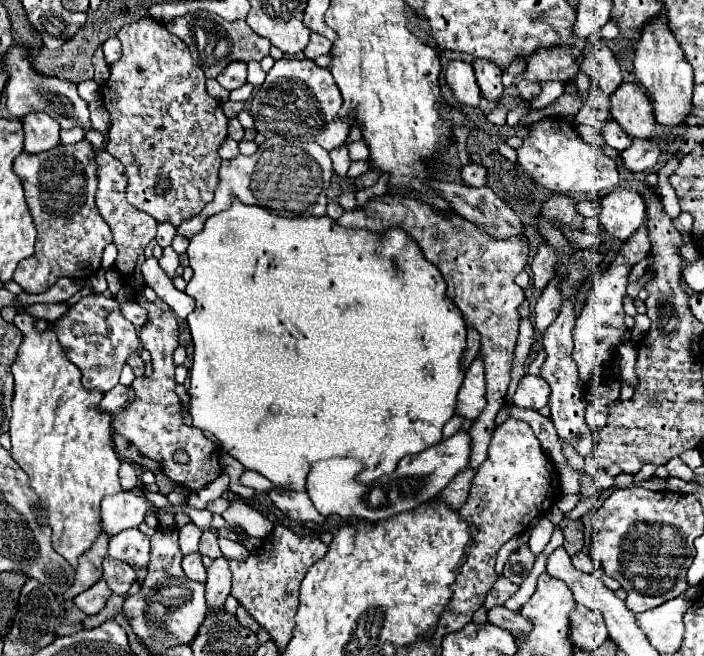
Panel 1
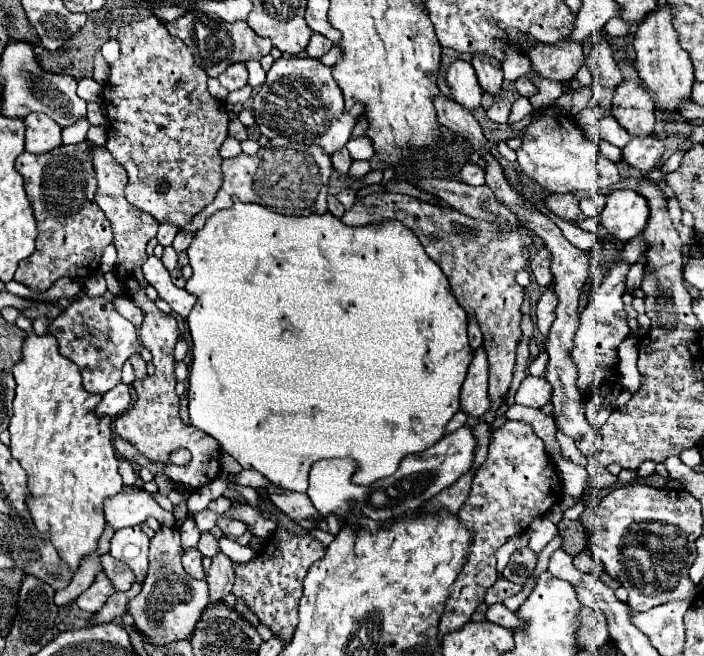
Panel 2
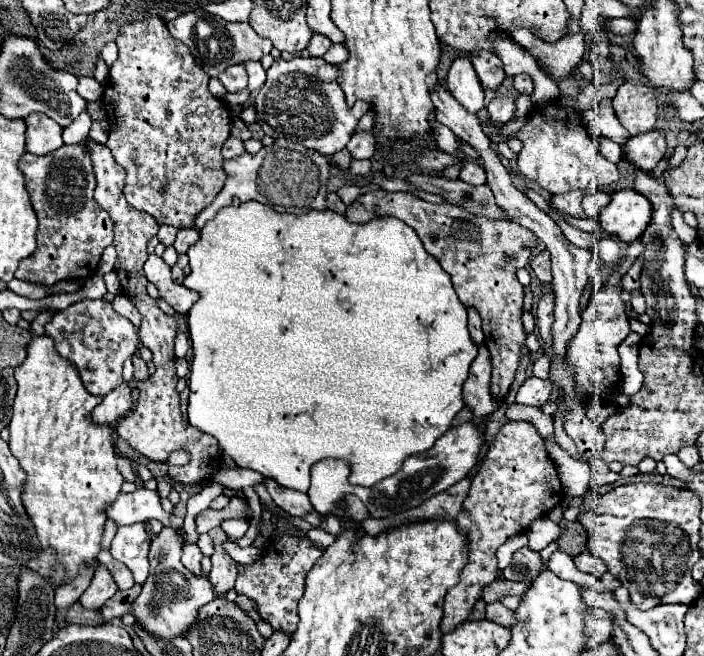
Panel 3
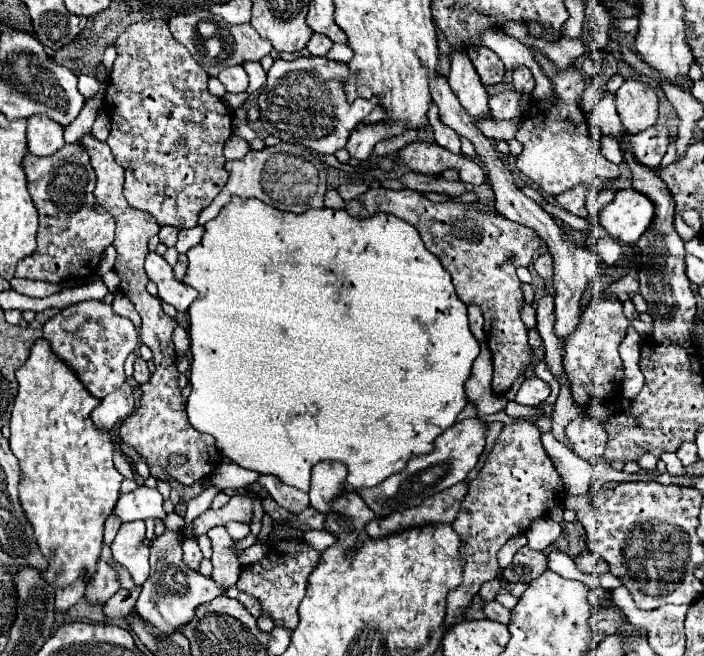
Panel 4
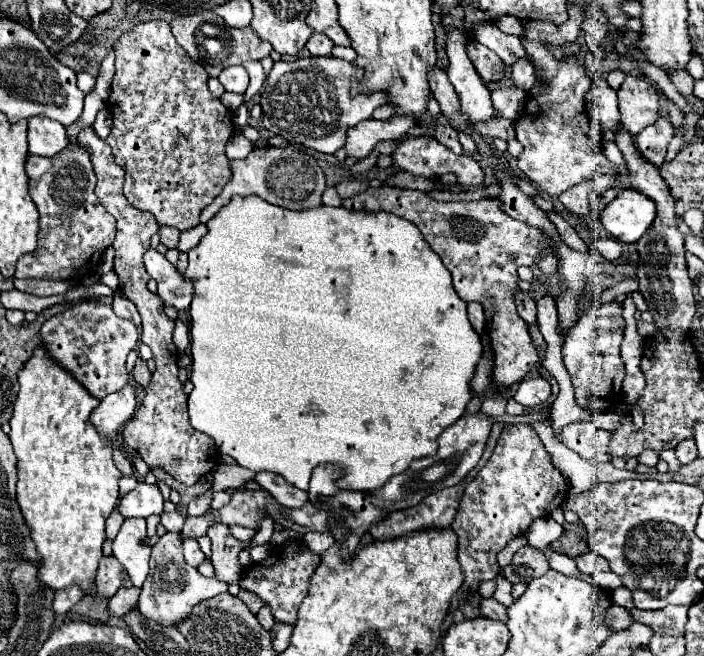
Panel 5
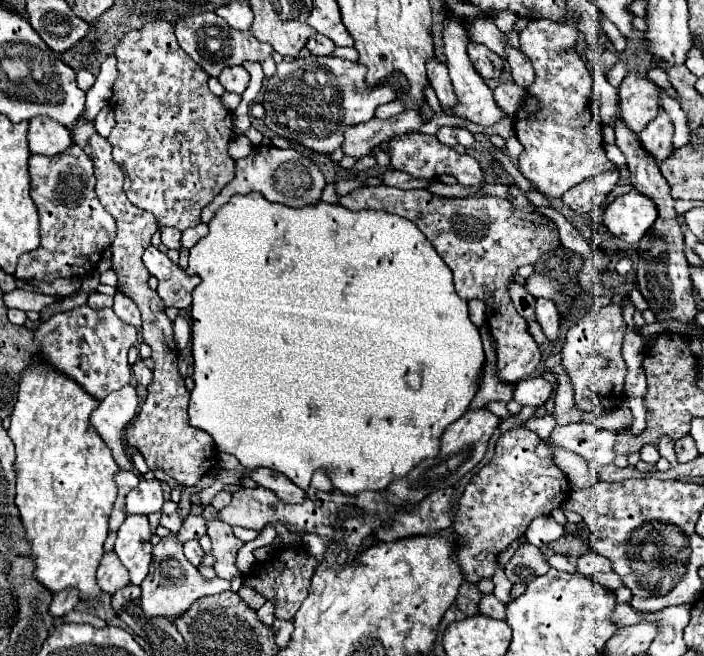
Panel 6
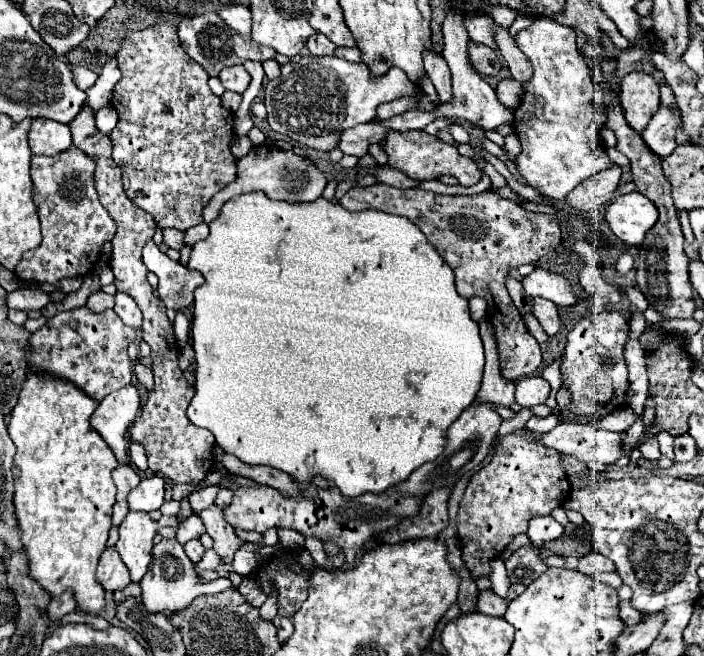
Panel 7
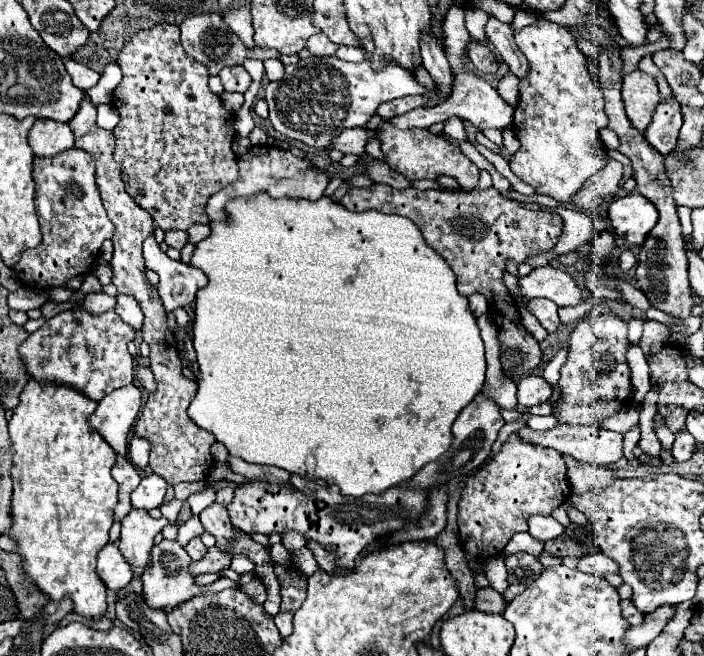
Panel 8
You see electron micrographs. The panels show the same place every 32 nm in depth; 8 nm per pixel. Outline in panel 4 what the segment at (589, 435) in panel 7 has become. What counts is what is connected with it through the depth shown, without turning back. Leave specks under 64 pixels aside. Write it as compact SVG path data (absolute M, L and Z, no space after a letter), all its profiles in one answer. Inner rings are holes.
M578 414L574 420L570 420L566 426L566 436L574 444L574 452L580 458L592 460L604 456L604 448L608 442L606 432L600 424L596 424L588 416Z

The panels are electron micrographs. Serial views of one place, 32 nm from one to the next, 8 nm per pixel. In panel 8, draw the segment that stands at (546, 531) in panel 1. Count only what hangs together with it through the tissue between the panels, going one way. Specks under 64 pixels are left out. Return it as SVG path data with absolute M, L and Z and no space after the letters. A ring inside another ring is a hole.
M532 516L528 526L528 534L538 542L546 542L546 538L556 538L562 534L562 526L552 516Z

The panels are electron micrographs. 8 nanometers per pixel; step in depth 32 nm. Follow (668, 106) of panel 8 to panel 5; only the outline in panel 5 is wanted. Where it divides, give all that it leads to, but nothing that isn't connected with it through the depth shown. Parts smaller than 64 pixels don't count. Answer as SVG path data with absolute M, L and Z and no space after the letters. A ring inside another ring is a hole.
M658 118L654 126L648 126L644 128L644 132L634 136L634 146L646 162L660 166L664 162L672 136L674 136L672 124L666 118Z

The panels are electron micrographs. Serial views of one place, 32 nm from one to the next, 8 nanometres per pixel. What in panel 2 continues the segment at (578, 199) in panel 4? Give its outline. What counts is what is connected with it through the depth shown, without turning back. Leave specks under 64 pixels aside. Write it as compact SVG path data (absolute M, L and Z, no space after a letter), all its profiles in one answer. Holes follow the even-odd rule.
M552 194L546 198L546 208L570 224L582 222L586 218L578 208L578 198L574 194Z

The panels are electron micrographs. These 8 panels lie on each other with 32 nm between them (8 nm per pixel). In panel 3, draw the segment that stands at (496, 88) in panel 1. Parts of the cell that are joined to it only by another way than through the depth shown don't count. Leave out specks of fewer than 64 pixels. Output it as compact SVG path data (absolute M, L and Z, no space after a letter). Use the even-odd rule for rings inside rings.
M480 50L480 52L472 54L470 60L472 60L472 66L480 78L482 88L496 90L502 84L502 80L504 80L502 60L496 54L492 54L488 50Z

